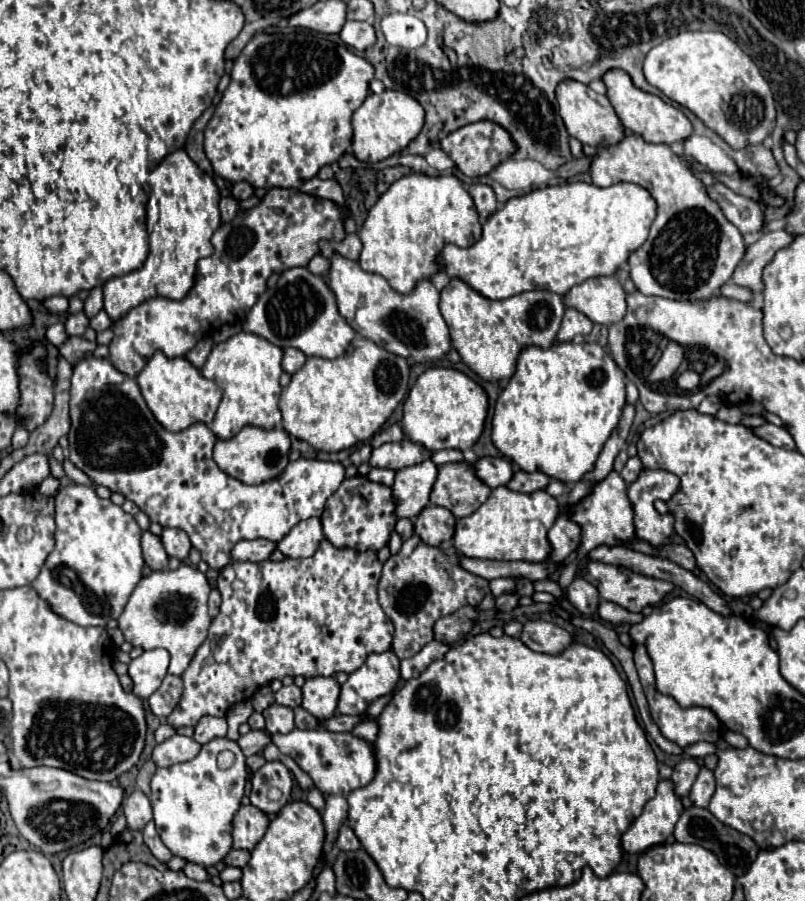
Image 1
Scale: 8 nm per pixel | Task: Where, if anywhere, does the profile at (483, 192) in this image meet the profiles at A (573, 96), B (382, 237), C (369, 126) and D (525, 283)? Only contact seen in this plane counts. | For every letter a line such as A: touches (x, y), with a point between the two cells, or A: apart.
A: apart
B: touches (474, 204)
C: apart
D: touches (491, 214)

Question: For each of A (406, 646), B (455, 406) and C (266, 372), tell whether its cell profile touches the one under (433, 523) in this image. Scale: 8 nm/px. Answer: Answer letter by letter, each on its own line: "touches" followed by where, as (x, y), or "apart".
A: touches (430, 545)
B: apart
C: apart

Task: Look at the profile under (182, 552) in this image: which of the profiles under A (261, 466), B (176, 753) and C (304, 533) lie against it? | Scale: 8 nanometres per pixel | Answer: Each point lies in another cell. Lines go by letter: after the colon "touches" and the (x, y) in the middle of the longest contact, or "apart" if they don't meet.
A: apart
B: apart
C: apart

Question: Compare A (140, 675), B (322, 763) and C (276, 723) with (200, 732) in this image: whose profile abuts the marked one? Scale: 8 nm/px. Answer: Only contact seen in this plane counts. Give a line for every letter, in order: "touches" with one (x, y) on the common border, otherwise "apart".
A: apart
B: apart
C: apart

